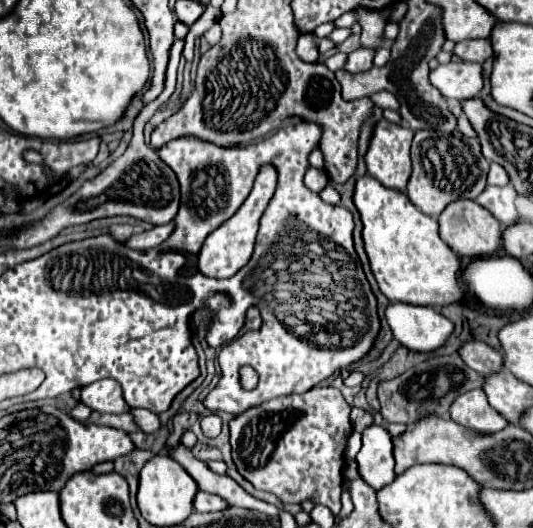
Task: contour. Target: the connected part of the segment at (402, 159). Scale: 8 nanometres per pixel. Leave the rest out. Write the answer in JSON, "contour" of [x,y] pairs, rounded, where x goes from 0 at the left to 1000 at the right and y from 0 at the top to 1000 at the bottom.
{"contour":[[[715,225],[685,294],[689,328],[722,354],[760,362],[764,335],[771,331],[767,282],[775,256],[779,252],[771,244]]]}

